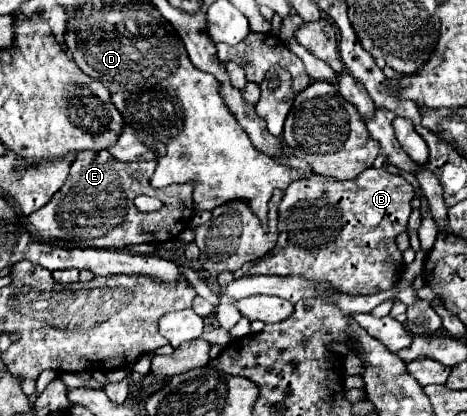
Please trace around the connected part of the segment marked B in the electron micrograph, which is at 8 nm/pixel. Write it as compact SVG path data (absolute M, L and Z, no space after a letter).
M367 168L353 180L333 180L313 174L307 180L295 180L283 194L279 204L279 240L277 246L263 258L243 264L235 278L251 274L275 274L275 276L301 276L315 282L329 282L335 290L359 296L375 294L379 290L391 288L403 268L403 256L397 250L397 234L407 230L407 220L411 214L411 200L415 192L413 186L399 174L391 174L387 168Z

